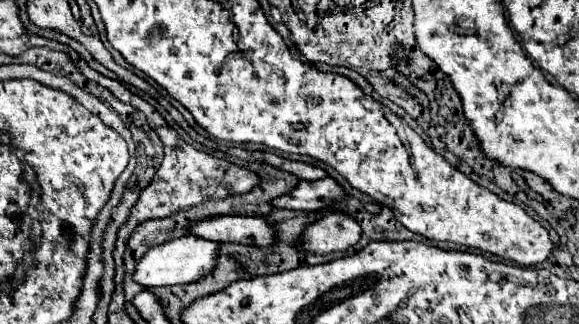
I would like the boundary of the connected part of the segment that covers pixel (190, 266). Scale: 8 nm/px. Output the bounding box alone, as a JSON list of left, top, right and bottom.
[134,236,218,288]

